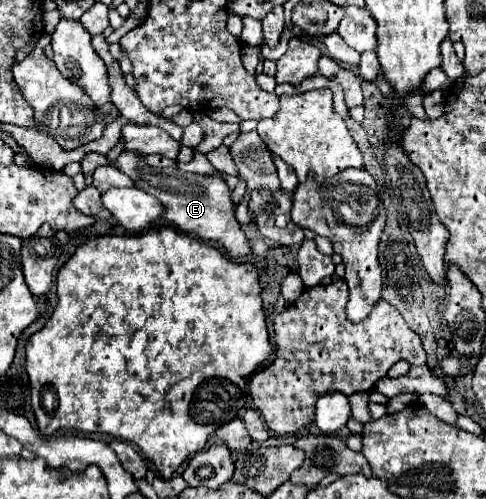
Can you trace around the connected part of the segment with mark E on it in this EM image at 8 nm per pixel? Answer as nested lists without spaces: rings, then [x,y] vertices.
[[[120,155],[116,167],[124,171],[136,183],[136,187],[148,191],[150,195],[156,195],[166,205],[164,219],[176,225],[180,231],[198,235],[204,241],[218,241],[218,245],[222,245],[232,257],[252,255],[250,241],[240,229],[240,223],[234,215],[234,203],[230,199],[230,189],[224,183],[224,179],[212,175],[184,173],[178,167],[168,169],[148,167],[142,161],[142,155]]]

